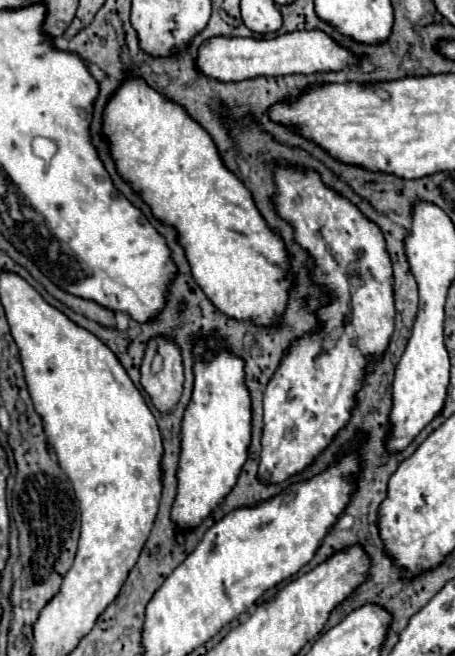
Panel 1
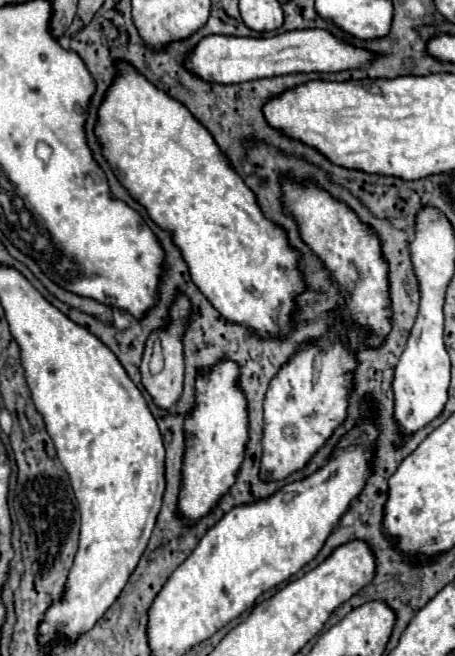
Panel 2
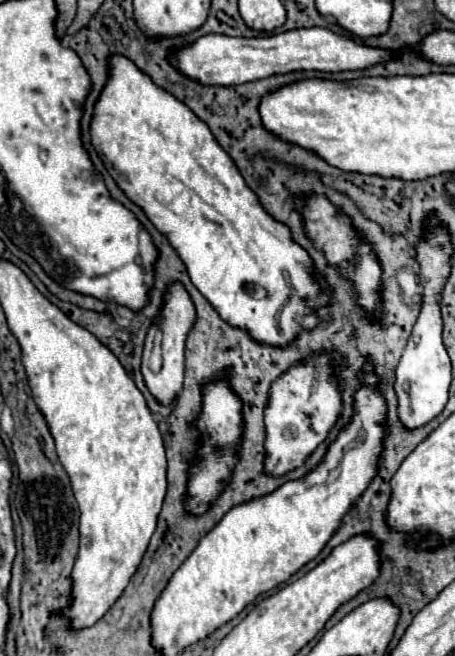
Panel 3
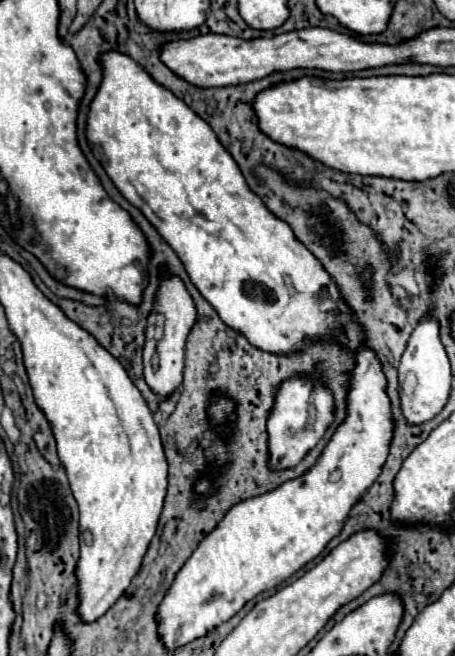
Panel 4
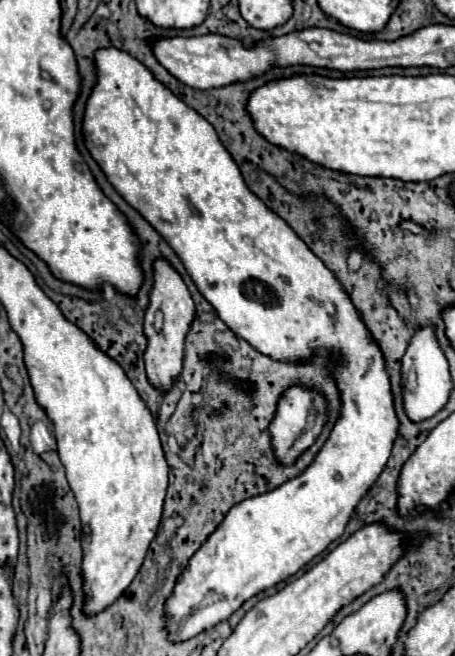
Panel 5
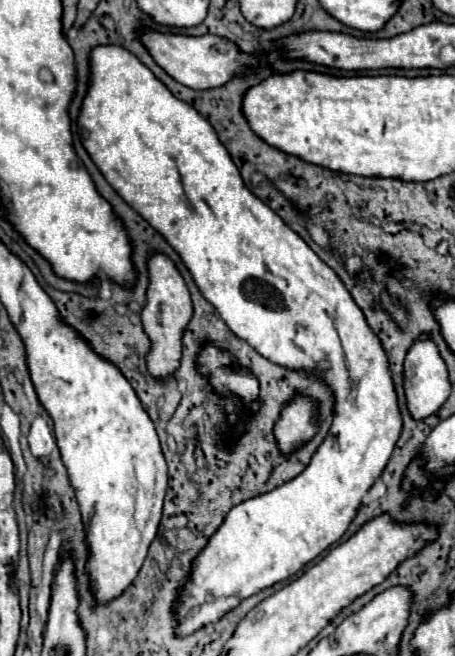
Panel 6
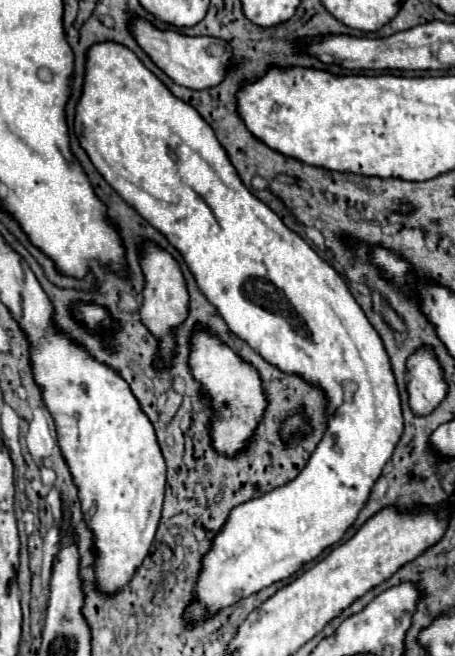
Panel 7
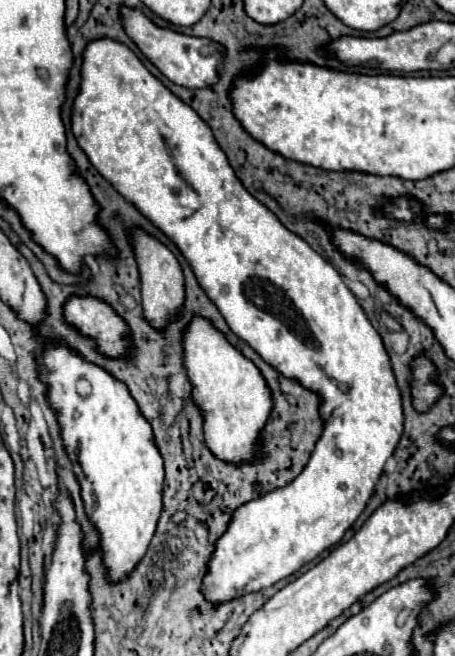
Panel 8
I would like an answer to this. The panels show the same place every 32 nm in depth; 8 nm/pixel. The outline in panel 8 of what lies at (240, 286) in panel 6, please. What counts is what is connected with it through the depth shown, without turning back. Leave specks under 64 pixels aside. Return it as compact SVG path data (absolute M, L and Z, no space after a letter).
M96 38L96 40L86 44L84 54L82 54L80 76L82 76L80 90L78 90L76 98L74 98L72 112L70 112L72 114L72 134L74 134L76 142L78 142L78 146L90 158L92 166L128 202L132 202L148 220L152 220L180 248L180 252L192 264L192 270L194 270L196 278L200 280L200 286L204 288L204 292L208 292L210 300L220 308L220 314L228 322L230 330L238 338L246 340L264 358L264 362L268 362L278 374L282 374L284 378L300 382L300 386L304 386L306 390L310 390L310 392L320 396L320 418L324 422L324 430L322 430L318 442L316 442L316 448L314 448L314 452L312 452L304 472L296 480L292 480L292 484L288 484L286 488L278 488L276 492L268 492L266 496L256 498L256 500L240 506L236 510L236 516L232 516L232 524L228 526L228 532L224 532L224 536L216 542L216 550L214 550L212 560L210 560L208 576L204 578L204 596L208 596L208 600L216 600L216 602L232 600L236 596L242 596L242 594L248 594L248 592L272 586L274 582L294 574L304 564L312 562L324 550L328 550L330 546L334 546L334 544L338 544L342 540L344 532L356 522L356 518L366 508L366 502L374 494L376 484L378 484L378 480L380 480L380 476L384 472L384 464L392 456L392 452L394 452L394 448L396 448L396 444L398 444L398 440L402 436L404 416L402 416L400 390L396 386L396 378L394 378L394 372L392 372L392 364L390 364L390 356L386 352L386 346L384 346L380 334L376 332L376 328L372 326L372 322L368 320L368 316L364 314L360 302L350 292L350 288L344 282L344 278L338 274L338 270L328 260L324 260L316 250L312 250L300 236L288 232L280 224L280 220L264 204L260 204L254 196L248 194L248 190L240 184L240 180L236 178L234 170L230 168L224 152L220 152L220 146L216 144L216 140L212 136L212 130L208 128L208 124L192 108L188 108L158 78L154 78L128 46L124 46L124 44L120 44L120 42L112 40L112 38Z

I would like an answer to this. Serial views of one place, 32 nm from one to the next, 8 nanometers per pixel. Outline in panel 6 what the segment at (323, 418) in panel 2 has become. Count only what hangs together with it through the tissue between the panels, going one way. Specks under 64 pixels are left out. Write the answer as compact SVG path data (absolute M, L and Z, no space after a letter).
M296 398L284 408L276 422L276 440L284 454L294 452L300 444L310 440L318 430L314 406L308 398Z

